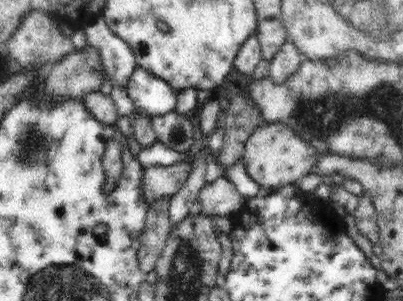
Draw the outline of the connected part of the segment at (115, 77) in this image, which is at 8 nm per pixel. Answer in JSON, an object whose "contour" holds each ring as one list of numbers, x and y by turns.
{"contour":[[99,16,91,25,84,27,88,46,99,50,106,76,111,79,113,90,110,96,117,104,119,116,130,115,134,109,132,99,128,94,131,75,138,67,131,58,129,45,117,37,103,17]]}

